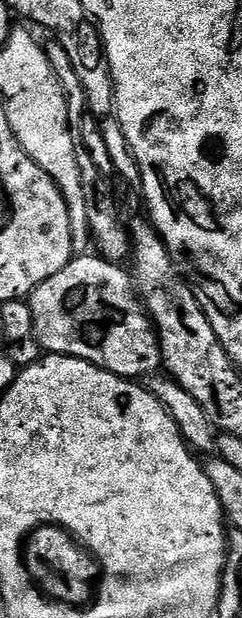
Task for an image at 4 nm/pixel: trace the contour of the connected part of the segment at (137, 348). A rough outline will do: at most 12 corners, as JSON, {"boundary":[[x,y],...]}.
{"boundary":[[75,256],[27,301],[42,349],[120,378],[163,366],[124,265]]}

